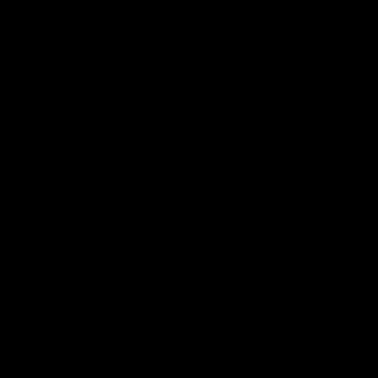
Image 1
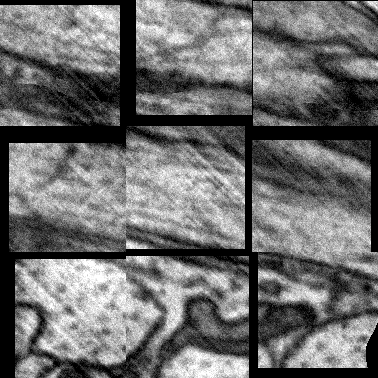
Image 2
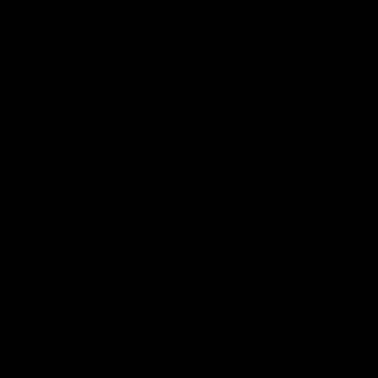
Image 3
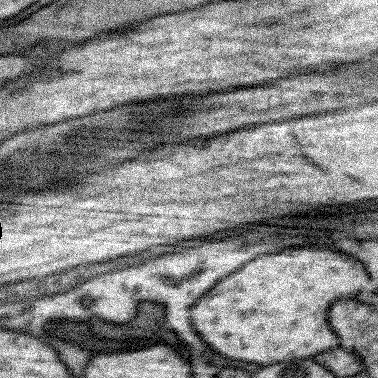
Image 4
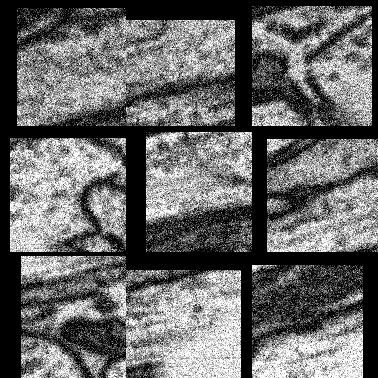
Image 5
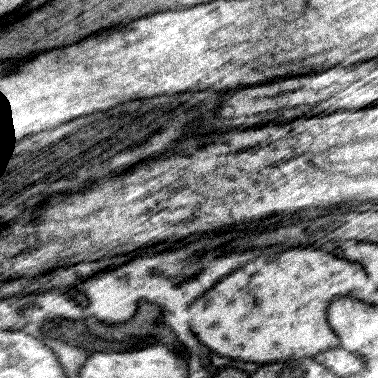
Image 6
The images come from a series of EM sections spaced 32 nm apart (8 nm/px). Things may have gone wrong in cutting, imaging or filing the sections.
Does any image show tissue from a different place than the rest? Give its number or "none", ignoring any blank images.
none

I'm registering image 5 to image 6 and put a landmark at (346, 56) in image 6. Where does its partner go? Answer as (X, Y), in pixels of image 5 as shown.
(203, 75)

